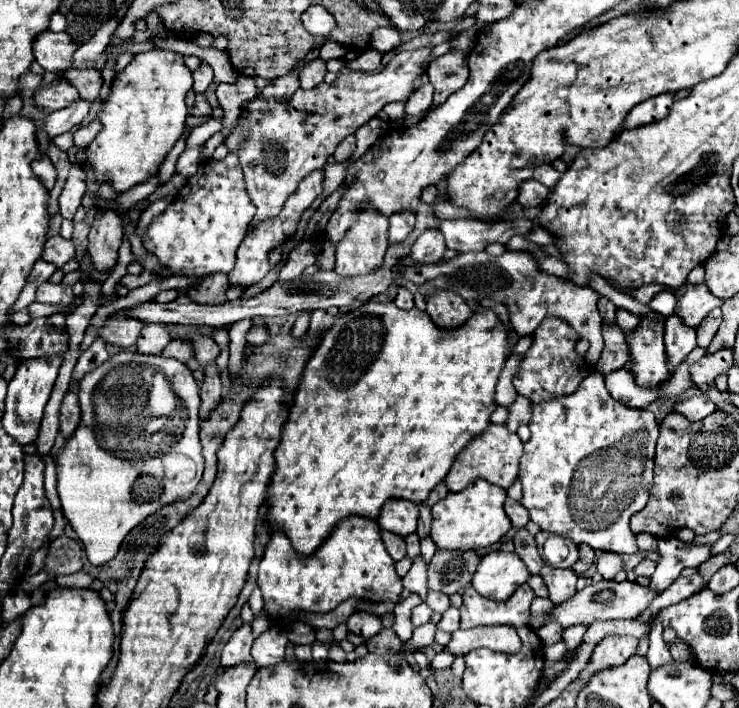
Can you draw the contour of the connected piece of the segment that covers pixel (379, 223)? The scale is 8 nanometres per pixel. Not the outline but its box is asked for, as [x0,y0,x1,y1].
[334,207,388,277]

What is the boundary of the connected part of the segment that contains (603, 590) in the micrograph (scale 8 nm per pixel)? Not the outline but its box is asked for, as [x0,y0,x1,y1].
[552,581,658,627]

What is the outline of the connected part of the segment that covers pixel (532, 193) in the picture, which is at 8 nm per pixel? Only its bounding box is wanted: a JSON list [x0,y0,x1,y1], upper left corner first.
[518,179,550,207]

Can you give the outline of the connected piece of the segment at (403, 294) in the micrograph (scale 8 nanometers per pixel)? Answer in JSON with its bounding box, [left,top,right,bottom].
[394,289,414,309]

